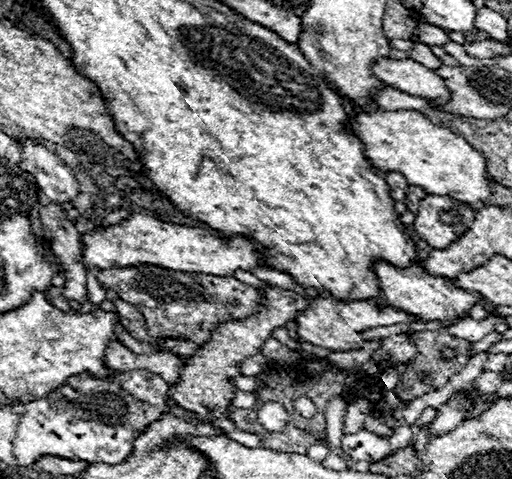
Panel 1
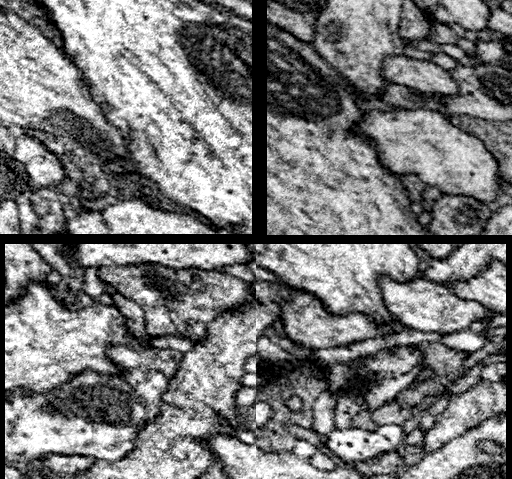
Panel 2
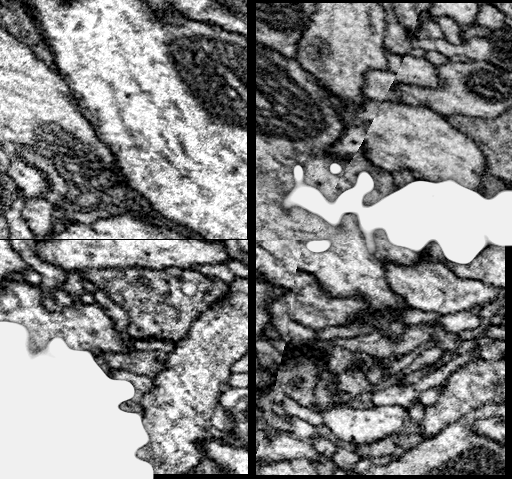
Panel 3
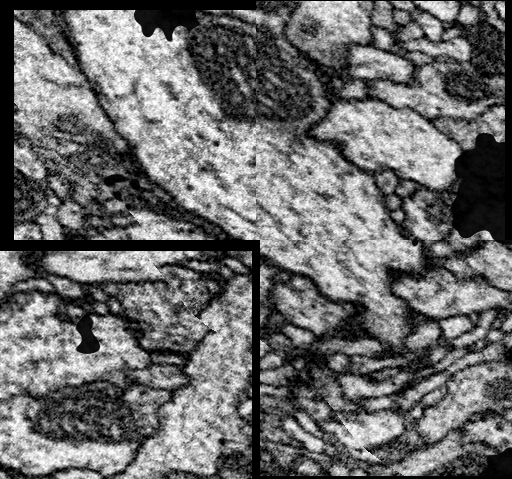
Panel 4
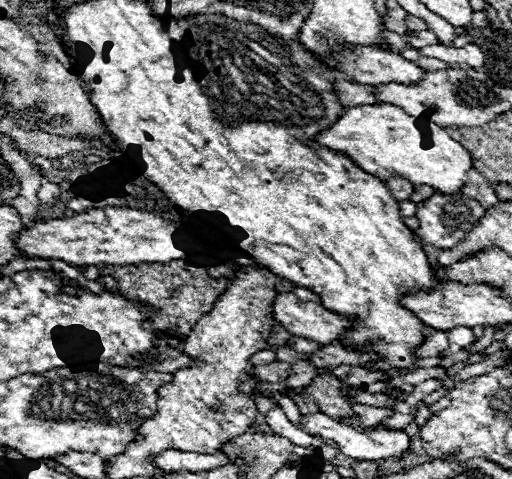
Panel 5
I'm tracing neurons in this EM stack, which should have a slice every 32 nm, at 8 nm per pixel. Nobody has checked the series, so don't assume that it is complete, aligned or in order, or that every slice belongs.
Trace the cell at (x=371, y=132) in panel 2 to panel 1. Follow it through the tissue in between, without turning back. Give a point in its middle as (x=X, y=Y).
(x=444, y=163)

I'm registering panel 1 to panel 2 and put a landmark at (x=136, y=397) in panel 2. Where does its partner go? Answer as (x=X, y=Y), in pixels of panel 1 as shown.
(x=136, y=400)

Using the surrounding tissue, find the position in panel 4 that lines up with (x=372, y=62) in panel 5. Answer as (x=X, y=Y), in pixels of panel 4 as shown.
(x=358, y=55)

